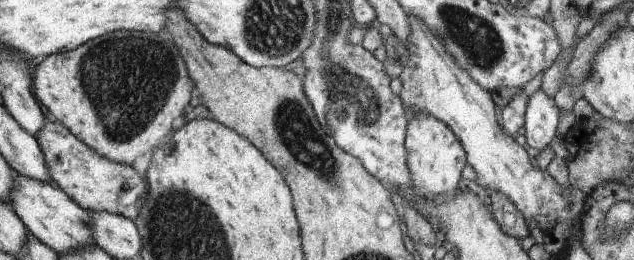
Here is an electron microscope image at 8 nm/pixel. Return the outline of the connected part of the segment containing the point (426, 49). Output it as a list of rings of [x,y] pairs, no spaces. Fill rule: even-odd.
[[[409,16],[408,22],[410,63],[400,75],[403,85],[400,98],[407,115],[427,112],[451,128],[463,144],[466,160],[478,175],[477,183],[481,180],[485,187],[497,189],[509,197],[522,213],[535,244],[565,239],[569,231],[573,233],[575,210],[583,209],[582,204],[575,205],[575,197],[570,197],[547,170],[533,167],[525,148],[497,122],[490,93],[448,54],[442,39],[419,18]]]

